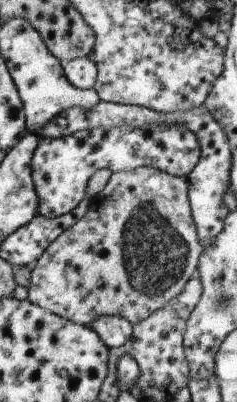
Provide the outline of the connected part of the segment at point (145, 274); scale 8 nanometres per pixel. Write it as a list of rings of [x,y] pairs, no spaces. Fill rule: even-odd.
[[[139,167],[132,171],[117,171],[112,173],[106,187],[91,199],[91,208],[85,218],[77,221],[71,228],[64,230],[48,247],[47,250],[31,266],[28,299],[47,311],[54,312],[63,319],[73,321],[83,326],[91,326],[92,322],[107,315],[117,315],[129,320],[131,324],[140,323],[168,302],[171,302],[197,274],[198,260],[204,251],[202,242],[198,239],[198,232],[188,197],[189,180],[186,177],[175,176],[155,167]]]

